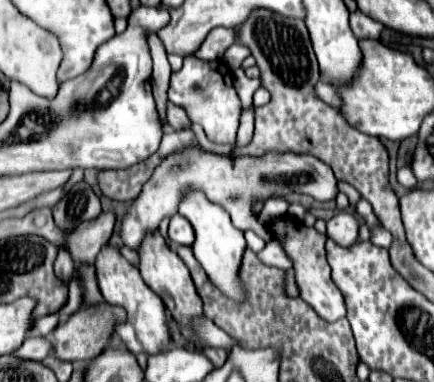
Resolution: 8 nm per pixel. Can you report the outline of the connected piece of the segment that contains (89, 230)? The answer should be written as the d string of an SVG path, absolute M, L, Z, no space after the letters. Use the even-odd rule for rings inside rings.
M100 213L96 219L78 225L78 229L72 231L72 235L68 237L68 249L74 261L80 263L96 261L98 253L108 243L114 231L114 223L116 223L114 213Z

